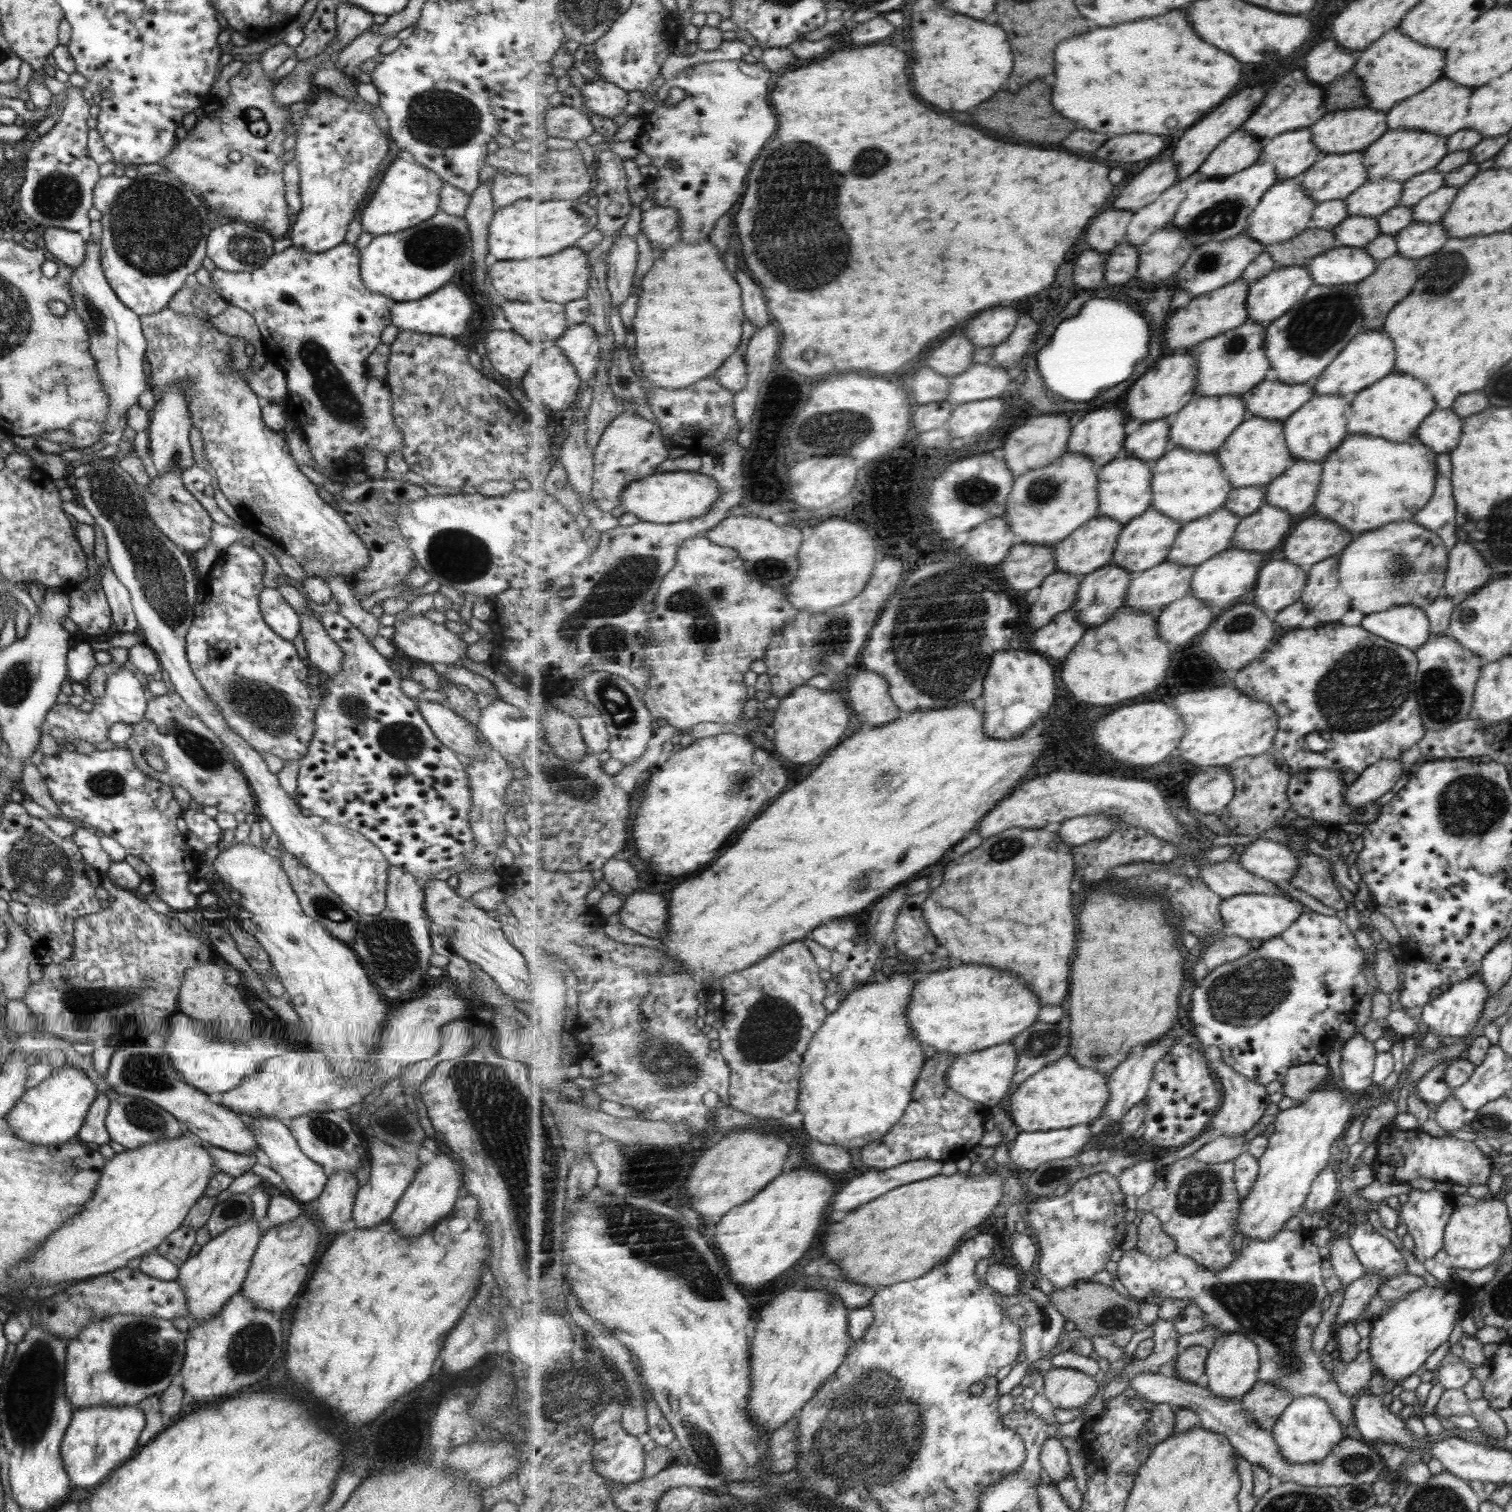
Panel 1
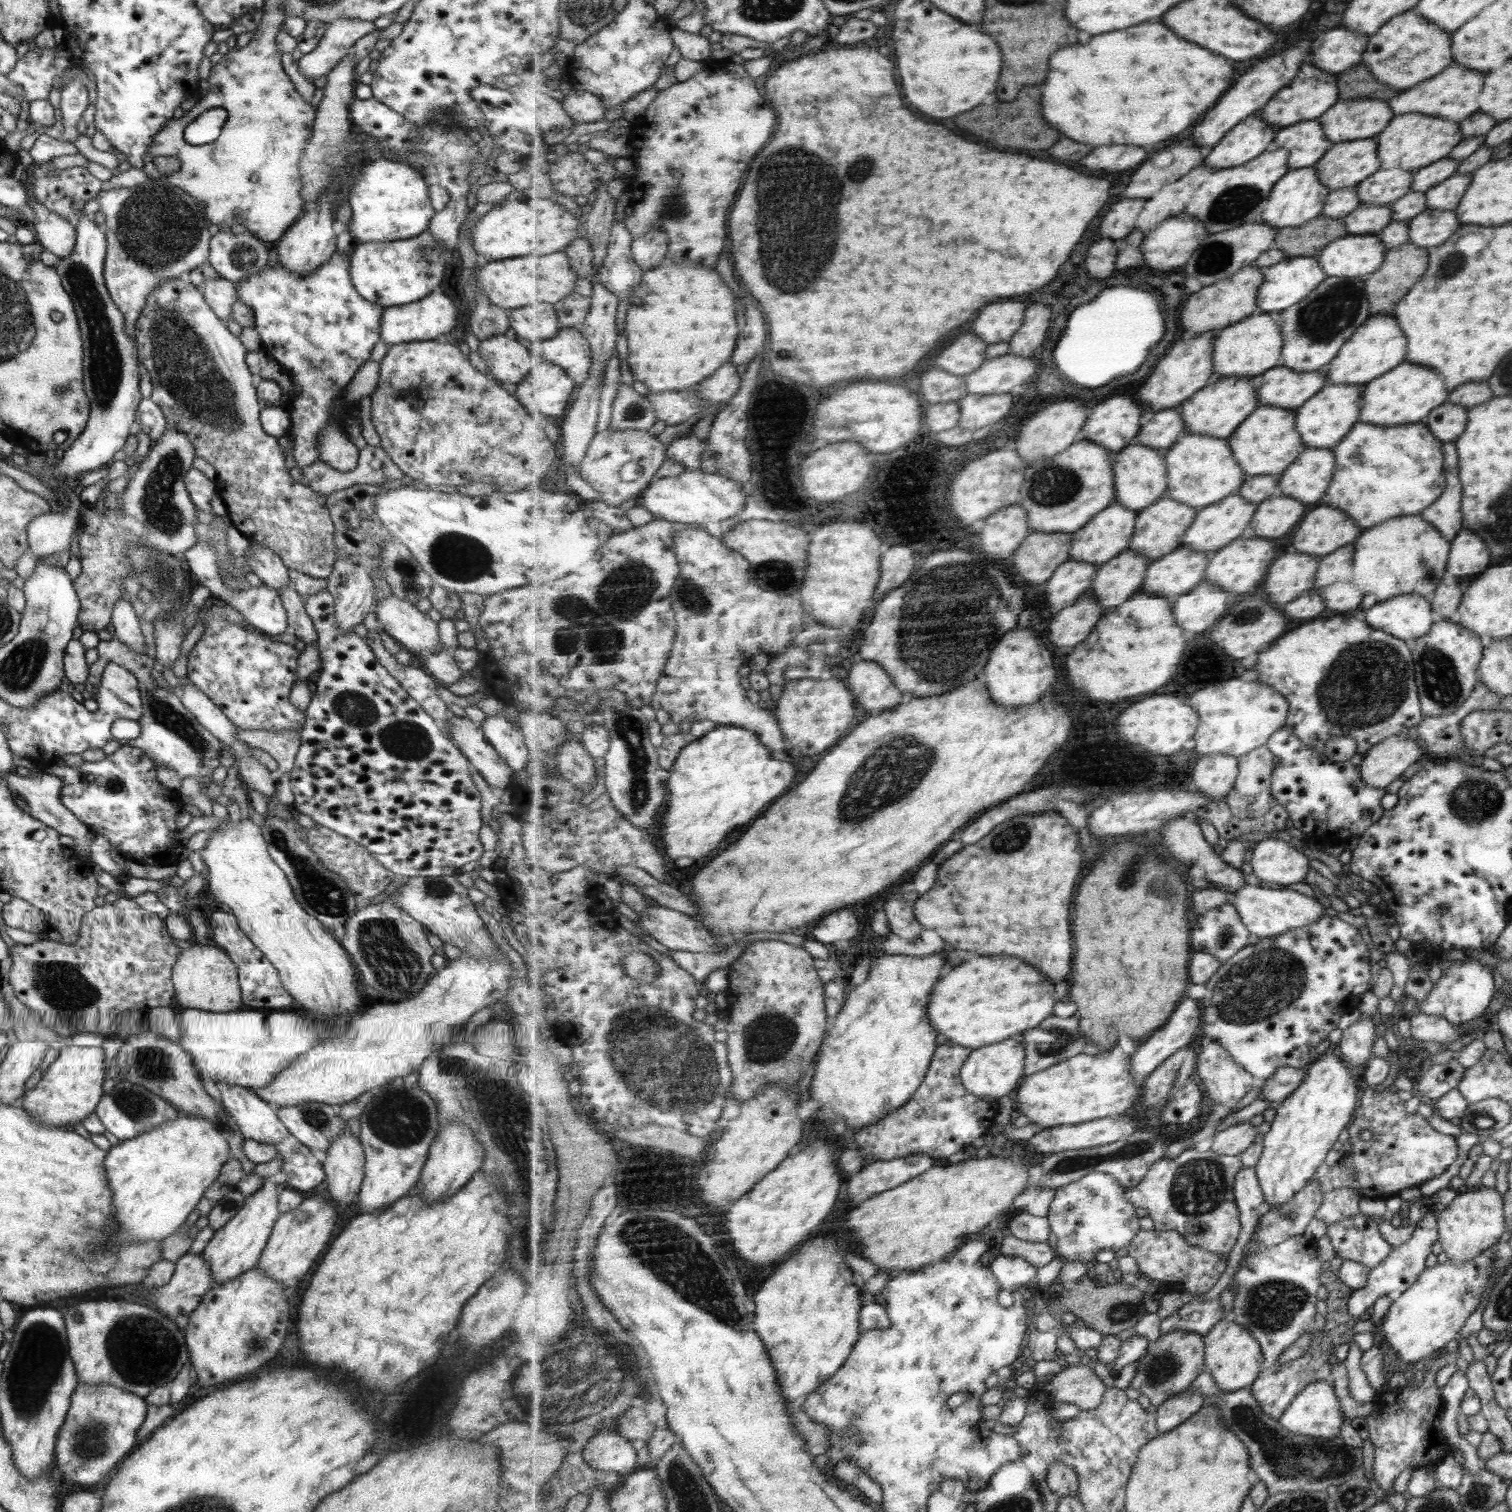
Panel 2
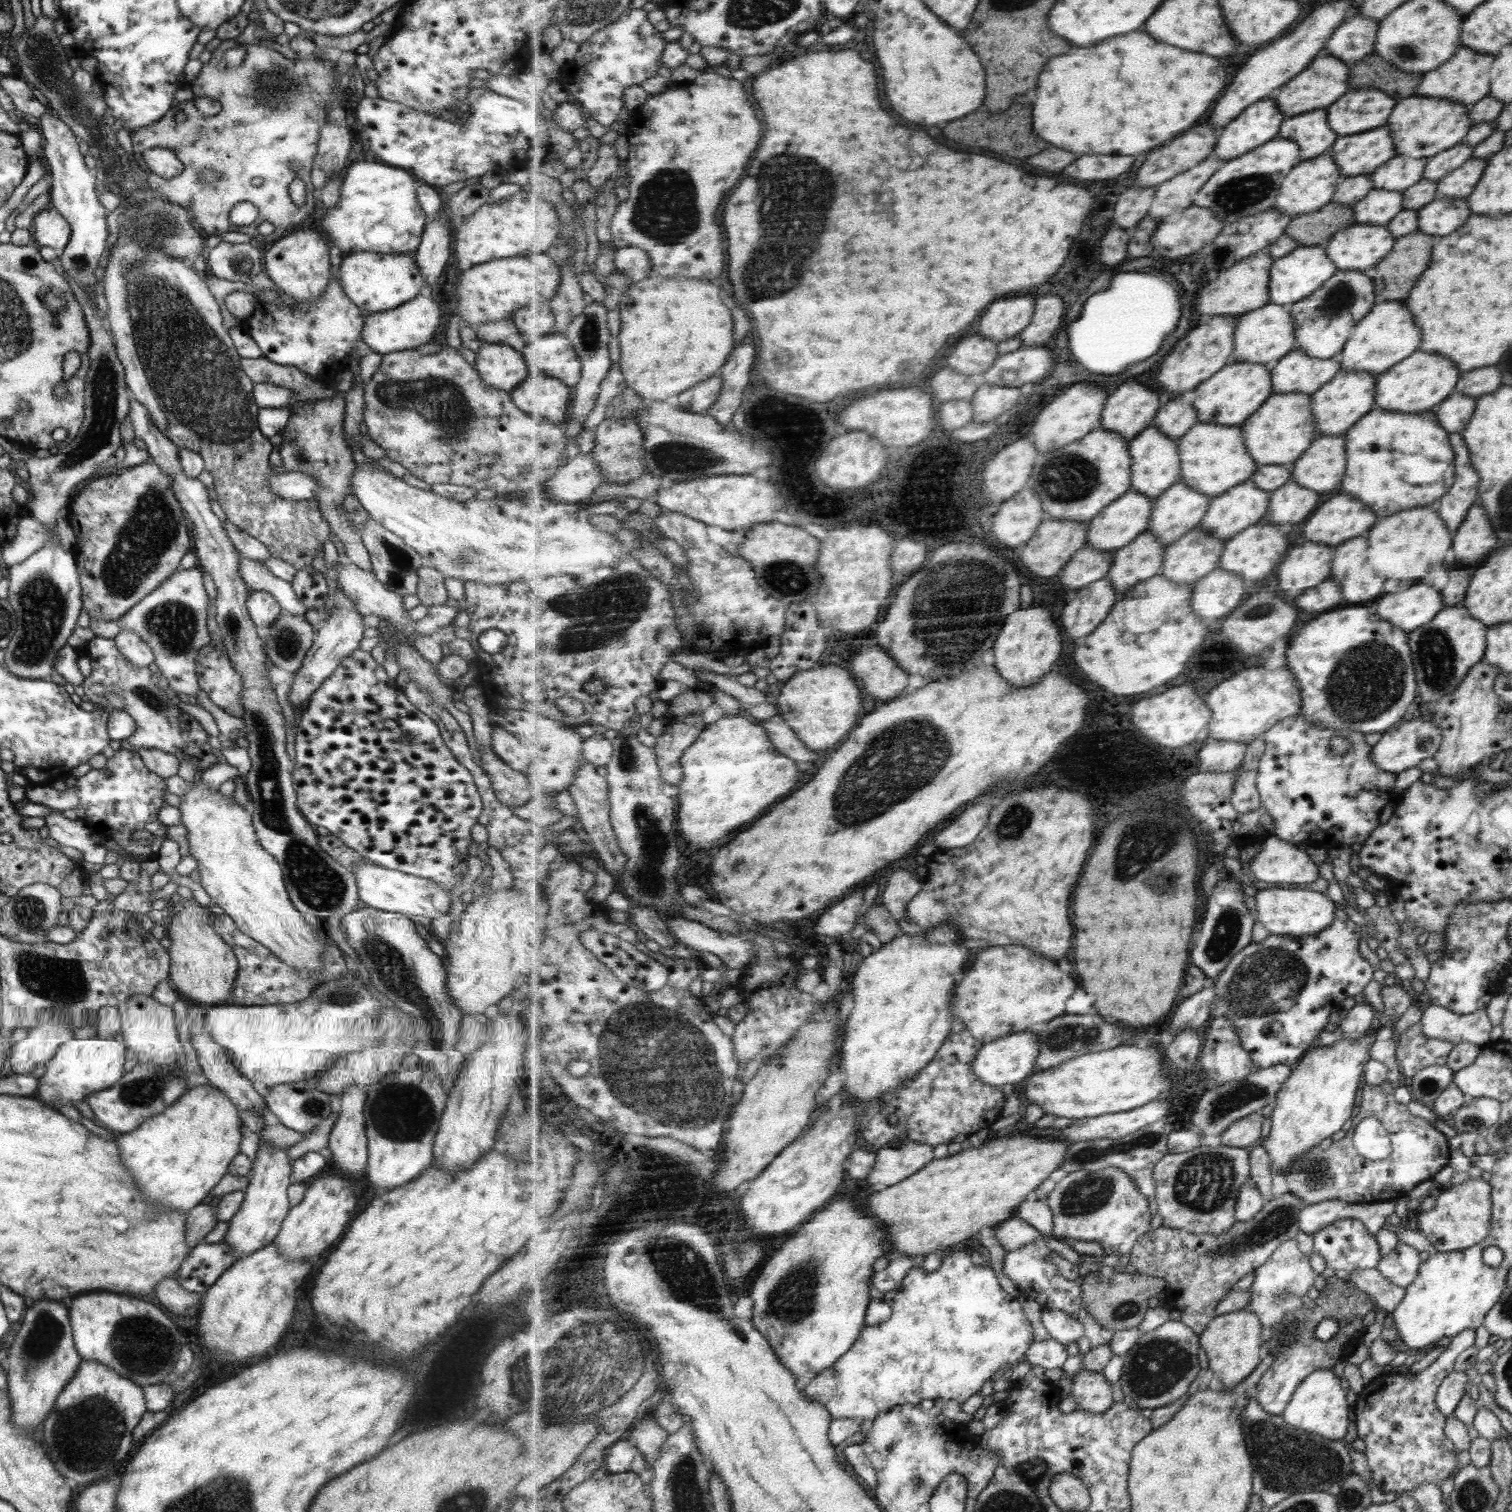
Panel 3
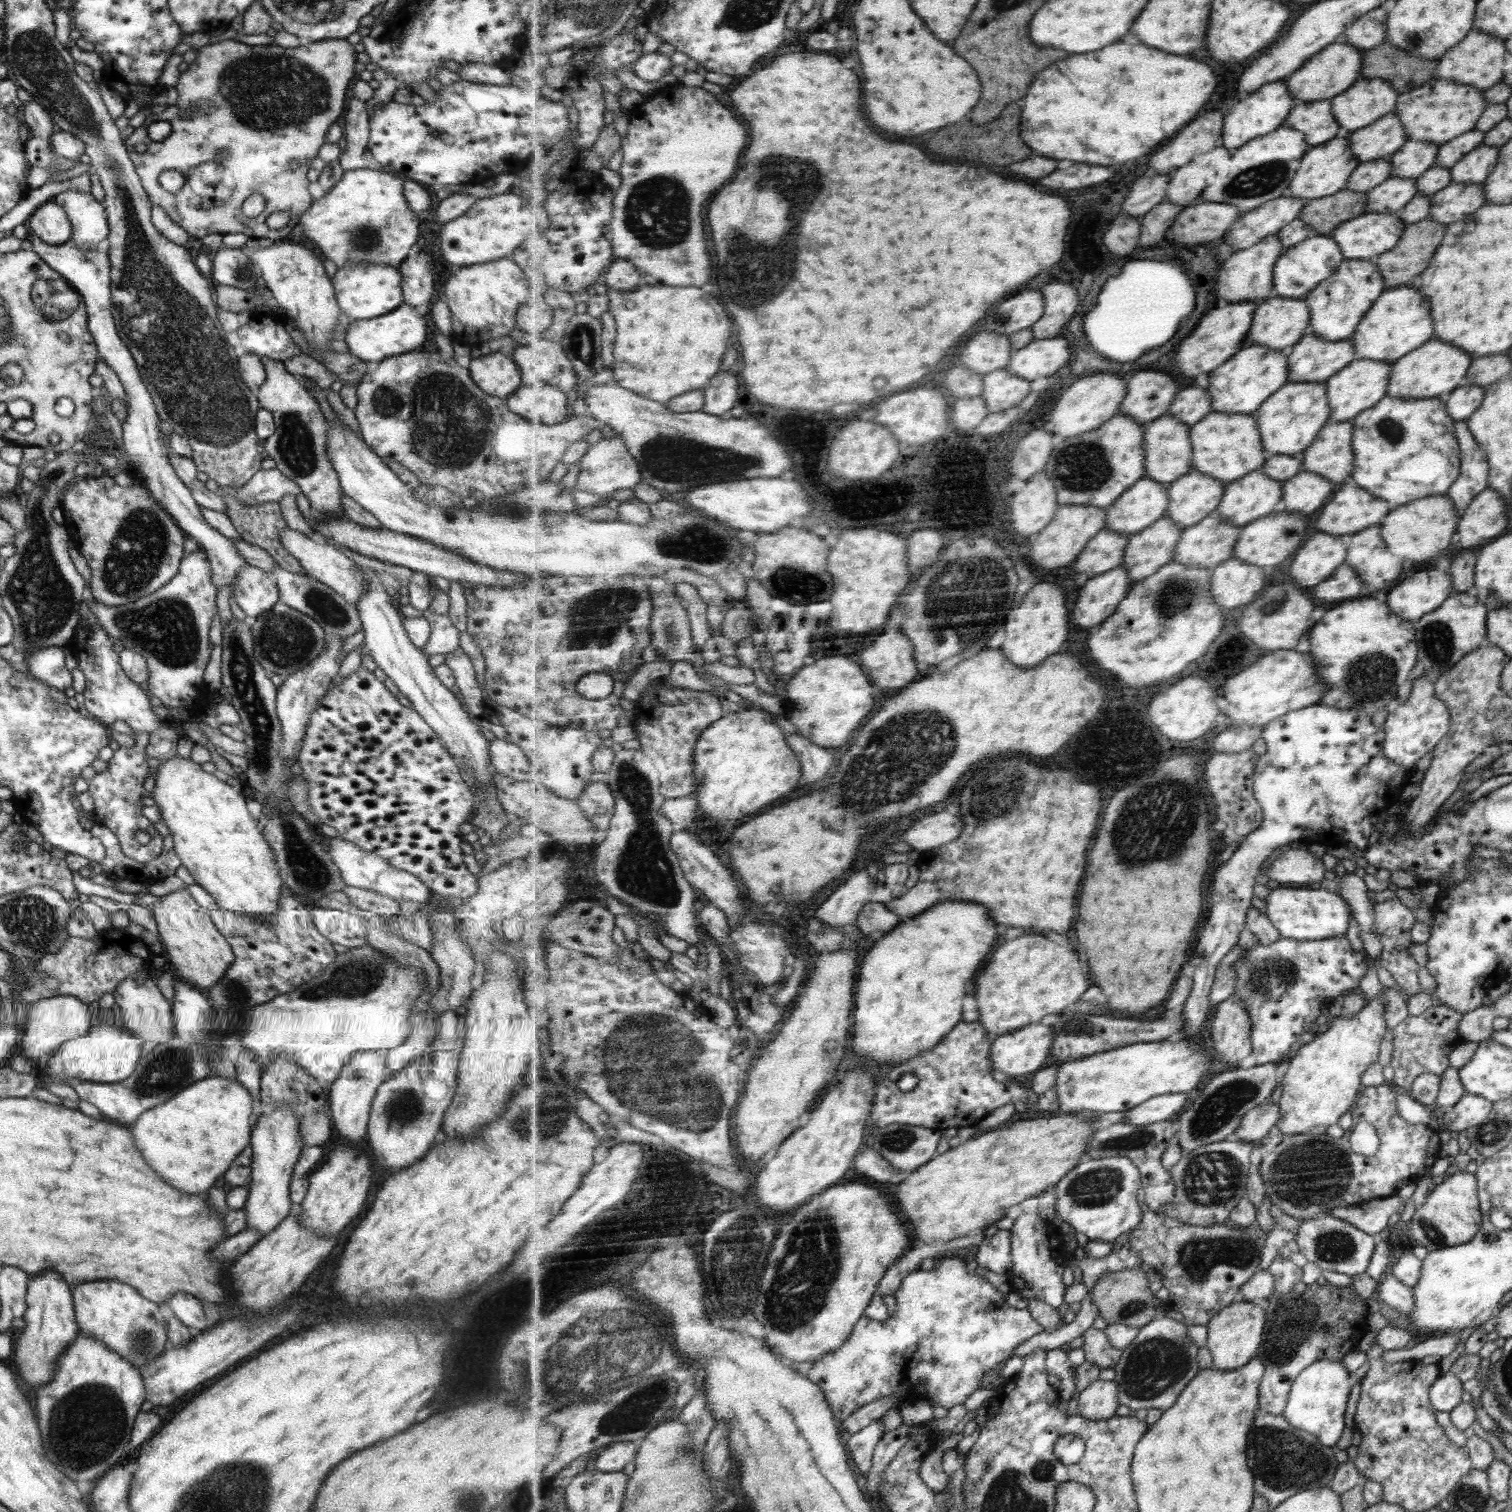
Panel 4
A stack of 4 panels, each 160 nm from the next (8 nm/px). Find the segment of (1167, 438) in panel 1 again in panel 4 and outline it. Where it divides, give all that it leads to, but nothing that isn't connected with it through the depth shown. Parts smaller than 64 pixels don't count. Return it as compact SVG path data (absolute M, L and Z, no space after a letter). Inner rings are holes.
M1192 385L1177 394L1170 414L1185 425L1193 427L1214 410L1213 394L1208 388Z

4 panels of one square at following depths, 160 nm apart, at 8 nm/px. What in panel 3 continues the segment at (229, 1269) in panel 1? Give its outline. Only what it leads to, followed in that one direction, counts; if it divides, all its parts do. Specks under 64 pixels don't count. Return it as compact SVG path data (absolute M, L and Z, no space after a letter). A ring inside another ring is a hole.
M266 1143L259 1144L242 1206L229 1220L230 1226L223 1240L223 1243L230 1245L231 1249L237 1252L237 1260L270 1244L291 1209L287 1192L292 1183L291 1174L296 1170L296 1166L290 1165L286 1149L280 1147L275 1151L270 1147Z

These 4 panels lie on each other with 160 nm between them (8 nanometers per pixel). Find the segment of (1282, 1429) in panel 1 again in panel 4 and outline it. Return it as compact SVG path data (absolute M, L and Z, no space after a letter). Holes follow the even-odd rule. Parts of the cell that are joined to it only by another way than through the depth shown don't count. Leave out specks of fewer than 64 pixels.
M1322 1359L1309 1366L1294 1383L1290 1406L1286 1416L1295 1427L1319 1436L1326 1445L1334 1448L1344 1430L1344 1410L1347 1409L1348 1394L1355 1380L1346 1372L1342 1361Z

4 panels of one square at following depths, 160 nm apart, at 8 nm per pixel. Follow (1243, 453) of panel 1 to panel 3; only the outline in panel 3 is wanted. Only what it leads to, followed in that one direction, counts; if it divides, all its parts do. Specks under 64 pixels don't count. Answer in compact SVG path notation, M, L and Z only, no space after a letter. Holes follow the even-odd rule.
M1274 393L1257 413L1242 425L1246 444L1260 465L1283 464L1293 467L1320 434L1314 412L1313 395Z

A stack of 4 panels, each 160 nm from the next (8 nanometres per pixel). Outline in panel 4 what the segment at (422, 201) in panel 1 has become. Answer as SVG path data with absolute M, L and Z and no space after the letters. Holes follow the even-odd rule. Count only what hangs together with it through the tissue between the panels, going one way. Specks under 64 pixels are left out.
M384 170L344 171L340 182L301 214L302 236L338 269L350 263L382 263L398 267L420 236L420 218L406 205L403 182L404 178L400 180L396 174Z

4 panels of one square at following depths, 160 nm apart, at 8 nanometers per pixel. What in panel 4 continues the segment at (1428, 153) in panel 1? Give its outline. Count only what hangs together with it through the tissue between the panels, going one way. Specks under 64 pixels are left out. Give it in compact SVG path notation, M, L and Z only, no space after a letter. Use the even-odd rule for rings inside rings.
M1432 78L1416 90L1399 94L1394 112L1398 115L1407 140L1429 142L1440 146L1476 127L1476 122L1487 105L1482 94L1482 91L1472 86L1462 86Z

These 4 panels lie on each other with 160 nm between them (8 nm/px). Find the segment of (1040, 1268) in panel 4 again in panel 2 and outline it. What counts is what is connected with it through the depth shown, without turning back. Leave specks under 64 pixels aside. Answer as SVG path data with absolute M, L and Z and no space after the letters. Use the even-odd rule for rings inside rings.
M1000 1255L990 1264L1004 1290L1015 1293L1022 1286L1035 1286L1038 1282L1038 1267L1033 1266L1026 1258L1012 1255Z

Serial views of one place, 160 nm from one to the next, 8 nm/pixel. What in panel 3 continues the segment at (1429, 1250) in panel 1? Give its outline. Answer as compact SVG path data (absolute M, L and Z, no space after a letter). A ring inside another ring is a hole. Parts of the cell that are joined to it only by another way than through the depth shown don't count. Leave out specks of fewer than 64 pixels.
M1402 1241L1386 1255L1382 1256L1377 1269L1395 1285L1406 1288L1419 1273L1422 1260L1414 1247Z

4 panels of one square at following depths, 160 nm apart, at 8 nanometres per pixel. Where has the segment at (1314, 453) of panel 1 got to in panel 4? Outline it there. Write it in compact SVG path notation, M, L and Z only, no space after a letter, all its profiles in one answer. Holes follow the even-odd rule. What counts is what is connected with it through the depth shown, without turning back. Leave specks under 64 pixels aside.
M1356 359L1349 362L1340 373L1333 374L1325 382L1328 390L1329 406L1332 408L1331 422L1352 421L1366 409L1372 409L1387 394L1391 365L1386 361Z

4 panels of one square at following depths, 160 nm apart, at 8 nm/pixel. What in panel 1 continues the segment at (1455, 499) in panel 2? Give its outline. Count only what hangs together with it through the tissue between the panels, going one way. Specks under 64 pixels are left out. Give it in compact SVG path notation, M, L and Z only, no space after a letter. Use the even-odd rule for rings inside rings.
M1449 453L1437 455L1435 461L1437 475L1432 498L1414 515L1413 521L1434 532L1449 552L1458 542L1451 483L1453 466Z

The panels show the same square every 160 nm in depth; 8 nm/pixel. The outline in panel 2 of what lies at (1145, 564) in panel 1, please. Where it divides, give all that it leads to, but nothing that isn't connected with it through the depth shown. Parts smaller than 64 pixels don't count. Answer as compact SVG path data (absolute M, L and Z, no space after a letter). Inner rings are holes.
M1172 497L1161 498L1156 504L1139 513L1130 550L1145 555L1151 561L1164 558L1180 549L1186 541L1188 530L1194 524L1200 510Z

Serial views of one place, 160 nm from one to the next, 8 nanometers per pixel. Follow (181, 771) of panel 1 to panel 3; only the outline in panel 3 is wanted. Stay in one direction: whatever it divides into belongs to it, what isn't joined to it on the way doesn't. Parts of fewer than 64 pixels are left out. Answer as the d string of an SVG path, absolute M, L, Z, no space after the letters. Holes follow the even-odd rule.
M94 637L87 644L92 673L81 685L86 698L96 707L109 708L108 693L119 694L121 710L127 712L135 722L136 730L132 736L121 742L121 748L134 751L139 748L158 749L173 754L180 762L191 762L195 768L213 766L218 761L216 751L208 746L204 728L188 713L185 713L164 694L164 686L159 677L149 670L140 668L120 654L112 639Z

